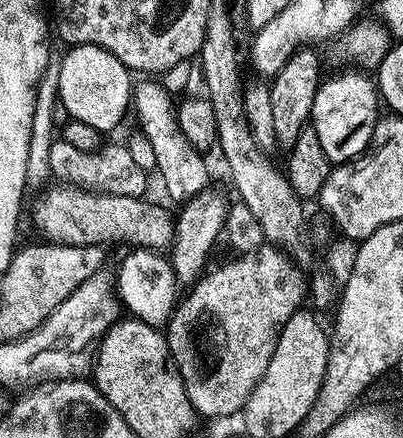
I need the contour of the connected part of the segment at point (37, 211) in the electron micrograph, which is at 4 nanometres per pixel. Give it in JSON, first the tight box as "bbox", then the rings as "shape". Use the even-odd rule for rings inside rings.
{"bbox":[29,184,175,252],"shape":[[[70,184],[47,186],[35,199],[30,199],[29,214],[40,239],[56,246],[102,246],[117,238],[128,238],[136,247],[163,252],[175,238],[172,215],[133,196],[99,194],[96,190],[83,190]]]}

